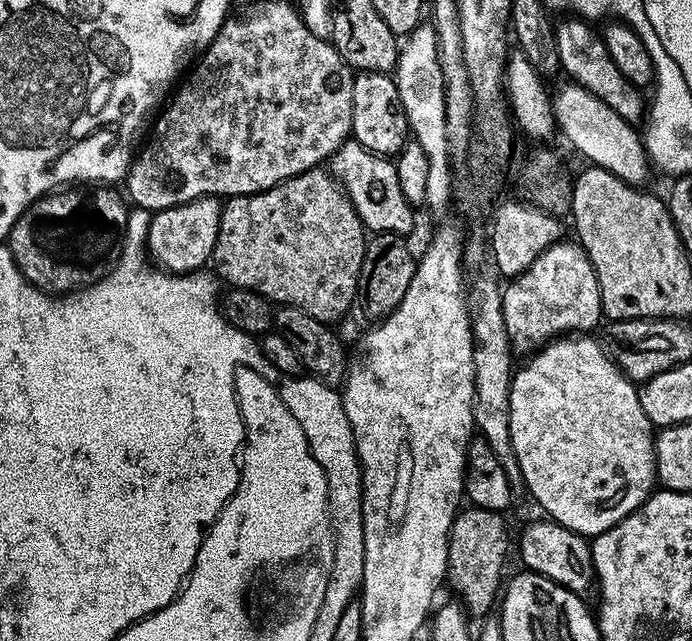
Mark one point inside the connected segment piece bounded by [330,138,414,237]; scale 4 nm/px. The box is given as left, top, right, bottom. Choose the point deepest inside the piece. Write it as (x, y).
(371, 182)

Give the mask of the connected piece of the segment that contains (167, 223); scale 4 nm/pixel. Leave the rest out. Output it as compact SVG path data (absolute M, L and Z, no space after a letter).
M203 196L201 200L192 200L189 204L179 204L155 213L151 217L148 233L147 251L151 253L151 261L173 275L187 275L205 267L209 260L205 256L194 256L194 252L198 252L200 238L208 238L208 249L214 250L220 229L221 207L217 197Z

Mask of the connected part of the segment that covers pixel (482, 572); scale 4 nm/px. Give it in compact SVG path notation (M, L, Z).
M468 506L468 509L457 511L456 519L452 521L452 528L448 532L448 570L447 583L452 583L452 588L457 592L459 603L473 617L488 612L497 603L502 592L502 580L500 575L504 572L504 555L508 552L508 532L504 529L505 517L498 512L491 512L485 508Z

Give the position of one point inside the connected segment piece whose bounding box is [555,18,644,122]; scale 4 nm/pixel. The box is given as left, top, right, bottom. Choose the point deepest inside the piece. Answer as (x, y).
(584, 60)

